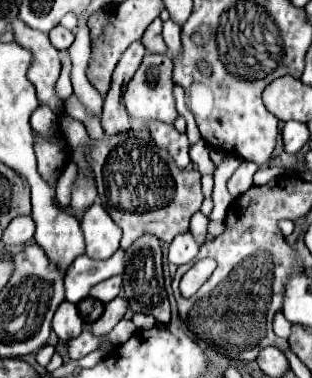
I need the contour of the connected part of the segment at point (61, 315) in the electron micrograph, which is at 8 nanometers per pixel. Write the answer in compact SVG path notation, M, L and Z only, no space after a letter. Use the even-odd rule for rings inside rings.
M63 301L53 317L53 331L61 341L69 341L83 331L83 319L77 307L69 301Z

